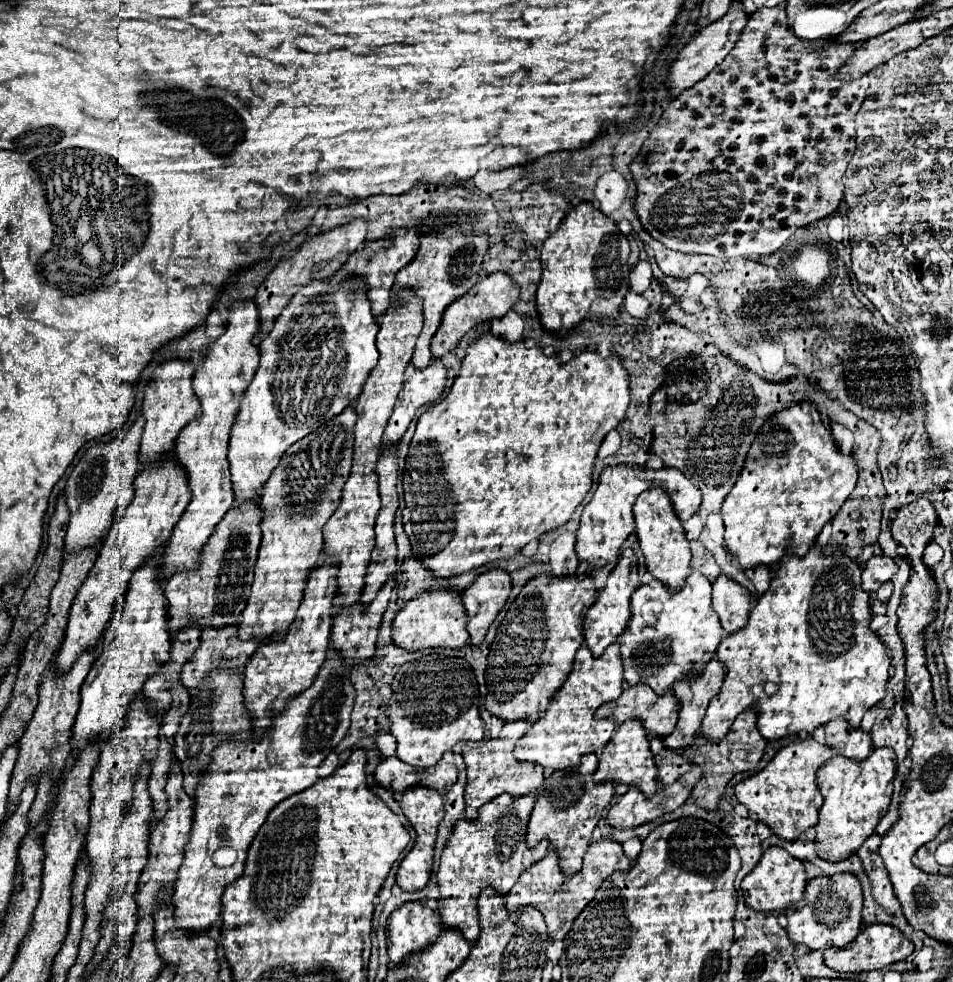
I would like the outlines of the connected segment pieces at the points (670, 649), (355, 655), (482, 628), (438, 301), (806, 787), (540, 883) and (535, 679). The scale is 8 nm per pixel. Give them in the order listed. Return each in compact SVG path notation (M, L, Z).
M701 572L689 574L685 586L679 592L671 592L659 580L655 580L653 584L643 584L633 592L631 618L627 622L625 632L617 638L621 642L621 658L625 666L623 678L627 680L629 686L645 682L657 694L663 694L673 686L675 680L701 672L705 662L713 658L721 638L723 638L723 628L719 624L715 610L711 608L711 582Z
M389 578L389 582L383 584L383 588L375 596L375 600L369 602L369 606L363 606L361 602L357 602L355 606L351 606L351 610L341 610L333 618L331 640L333 640L333 646L343 654L343 658L351 658L357 664L357 662L363 662L363 660L367 660L367 658L373 656L373 652L375 652L375 640L377 640L377 630L379 630L383 612L385 612L387 604L389 604L389 594L391 594L393 588L395 588L395 580Z
M493 568L475 578L475 582L461 592L463 606L469 616L471 644L481 644L487 628L495 620L497 612L505 606L511 592L511 578L507 570Z
M425 234L425 236L421 236L421 248L417 250L415 258L403 270L399 270L391 296L395 296L397 288L407 286L407 288L413 288L423 298L425 324L423 324L423 332L417 340L415 354L413 354L415 366L429 366L429 362L431 362L429 342L439 328L443 310L453 300L457 300L459 296L463 296L465 292L469 292L475 286L479 272L481 272L483 256L487 254L487 250L489 250L489 236L487 234L473 234L473 236L455 234L449 238L443 238L441 234Z
M813 738L791 740L771 758L771 762L761 772L741 780L735 786L735 796L741 804L747 806L749 814L765 822L773 834L785 840L797 840L809 826L817 824L817 814L823 804L823 796L817 788L817 770L831 756L833 752L829 746L815 742Z
M601 838L599 842L591 842L587 848L587 854L583 858L583 868L571 876L563 874L563 870L559 866L557 850L549 848L547 856L541 862L537 862L535 866L531 866L529 870L525 870L519 876L519 880L511 888L511 894L505 896L505 906L509 912L515 912L517 908L521 908L525 904L533 904L535 908L539 908L543 912L549 936L551 938L565 938L565 934L573 926L573 920L593 900L601 882L607 876L611 876L615 870L629 870L629 868L631 868L631 860L625 856L621 844L613 842L609 838Z
M539 574L539 576L531 578L531 580L521 588L519 596L511 602L511 606L507 608L503 620L499 622L499 626L497 626L497 636L495 636L493 644L489 646L491 652L489 652L489 658L487 658L487 662L489 662L487 666L489 666L489 668L487 668L487 698L485 698L485 708L487 708L491 714L495 714L495 716L499 716L499 718L503 718L503 720L521 720L521 718L539 720L539 718L543 718L551 696L563 686L567 674L571 672L575 652L577 652L577 648L583 644L583 618L585 618L587 610L591 608L591 604L595 602L595 598L597 598L597 588L595 588L593 576L583 576L583 578L579 578L577 574L575 574L575 576L549 576L549 574Z

